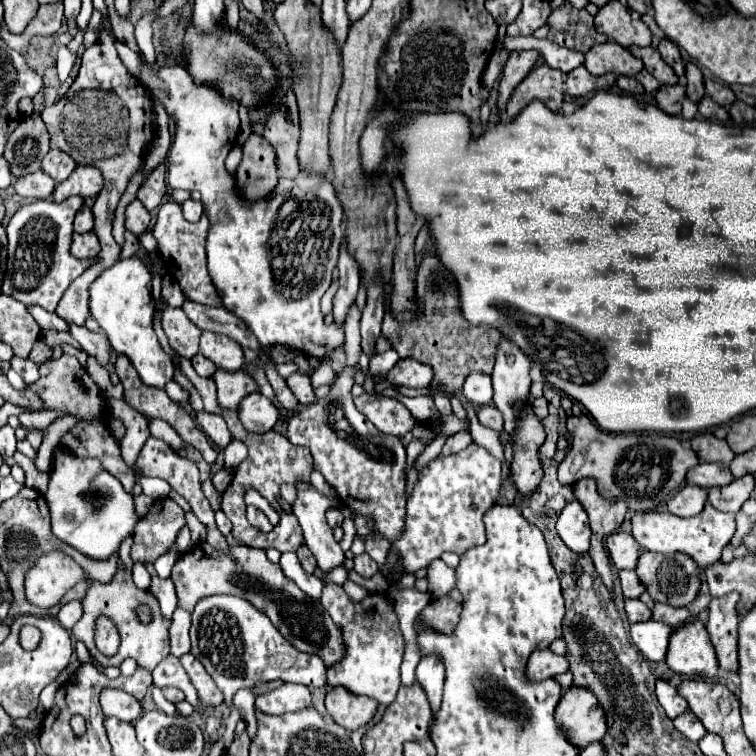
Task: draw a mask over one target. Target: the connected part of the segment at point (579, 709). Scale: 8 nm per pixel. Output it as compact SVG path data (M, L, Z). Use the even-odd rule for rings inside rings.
M570 688L556 706L556 724L566 732L572 746L584 748L600 742L606 734L604 710L598 706L596 696L584 688Z

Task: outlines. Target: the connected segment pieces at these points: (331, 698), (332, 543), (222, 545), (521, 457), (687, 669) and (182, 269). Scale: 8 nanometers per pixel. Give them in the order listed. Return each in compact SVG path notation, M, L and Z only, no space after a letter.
M344 686L330 688L326 694L326 710L334 718L336 724L340 724L346 730L356 730L370 722L378 708L378 702L374 698L364 698L360 694L348 694Z
M298 484L298 500L294 502L294 514L302 526L306 546L314 554L318 568L328 574L330 570L342 566L344 552L332 536L332 528L326 524L324 512L328 508L338 508L338 504L322 494L312 484Z
M150 436L150 438L146 440L146 444L144 444L144 448L142 448L138 460L136 460L136 470L142 472L144 476L158 476L158 478L166 480L166 482L172 486L172 490L176 490L182 498L186 498L186 502L190 504L192 512L194 512L194 514L198 516L198 520L202 520L204 526L208 528L206 542L208 542L210 546L214 546L216 550L228 550L226 538L224 538L224 536L220 534L220 530L216 528L214 510L210 508L210 502L208 502L208 498L204 496L204 492L202 492L202 488L200 488L198 466L196 466L192 460L182 458L182 456L180 456L178 452L174 452L174 450L170 448L170 444L166 444L164 440L158 440L158 438L152 438L152 436Z
M526 406L520 424L516 430L514 440L514 462L512 462L512 480L520 494L530 496L540 478L542 478L542 464L538 460L538 448L542 446L546 434L542 422L534 416L532 408Z
M692 620L676 626L668 644L666 664L678 674L716 676L718 662L704 622Z
M166 202L160 206L158 210L158 218L156 224L152 228L152 234L158 242L158 252L166 264L166 268L172 272L172 276L176 278L176 282L180 284L186 300L204 304L204 306L222 306L220 296L208 276L206 270L206 238L208 238L208 214L204 212L204 216L198 222L188 222L182 216L182 206L176 202Z

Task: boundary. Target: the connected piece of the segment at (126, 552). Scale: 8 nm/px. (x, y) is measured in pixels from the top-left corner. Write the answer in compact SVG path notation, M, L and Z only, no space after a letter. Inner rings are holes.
M129 536L120 544L120 560L122 560L126 570L132 570L132 560L130 560L130 546L132 546L132 543L133 538Z

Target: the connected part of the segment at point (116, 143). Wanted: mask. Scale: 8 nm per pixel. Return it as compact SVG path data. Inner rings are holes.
M104 32L82 54L82 64L78 70L76 80L72 82L70 90L62 100L58 100L54 106L48 106L40 114L44 118L44 124L48 126L48 134L52 138L52 144L56 144L60 150L64 150L78 166L96 166L104 176L104 188L102 194L98 194L92 214L94 214L94 234L100 240L100 262L94 262L88 266L88 272L80 274L64 292L62 300L58 302L56 314L68 322L84 324L88 316L88 286L104 272L108 266L118 262L120 246L112 238L112 220L114 212L118 208L118 202L122 194L126 192L132 176L144 166L146 152L150 150L150 144L154 140L154 120L152 120L152 96L146 86L142 86L140 80L130 76L126 68L122 66L118 52L114 48L112 38ZM130 128L130 154L126 152L126 130Z

